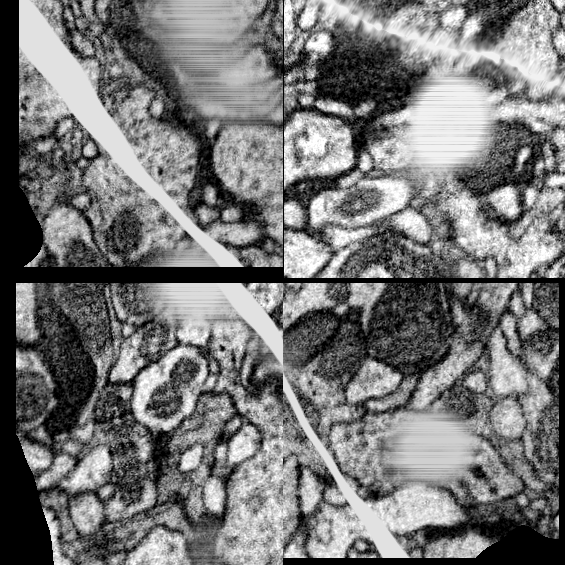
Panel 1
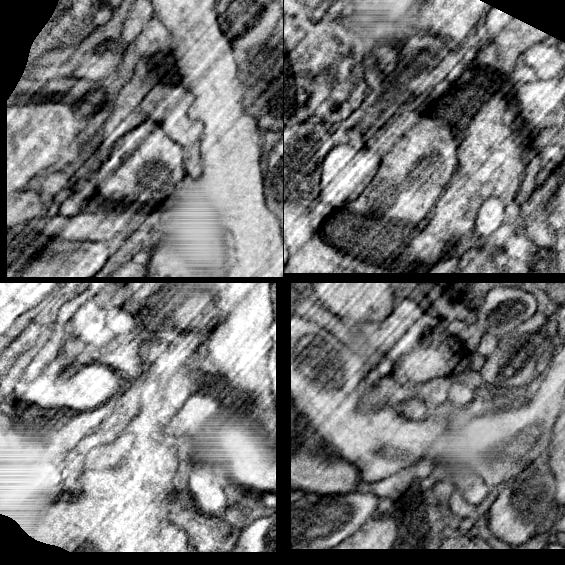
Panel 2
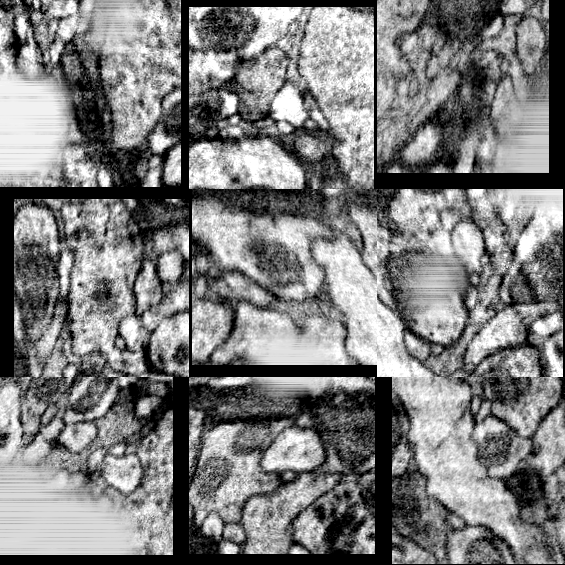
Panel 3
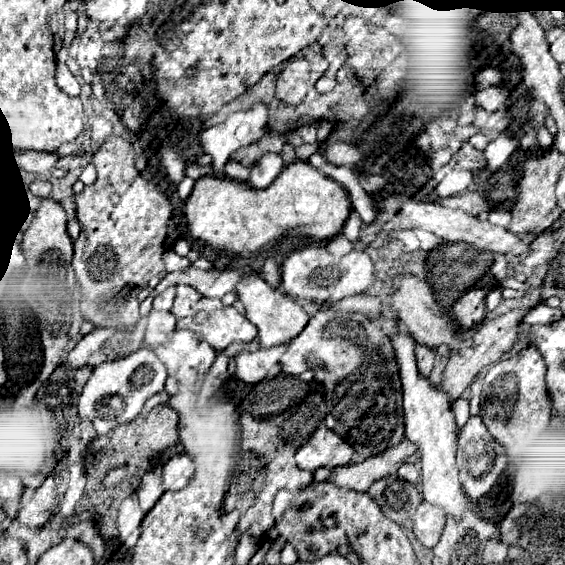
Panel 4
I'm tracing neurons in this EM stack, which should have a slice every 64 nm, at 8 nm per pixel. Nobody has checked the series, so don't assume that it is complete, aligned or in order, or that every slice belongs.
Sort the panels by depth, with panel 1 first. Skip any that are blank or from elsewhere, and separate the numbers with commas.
1, 4, 3, 2

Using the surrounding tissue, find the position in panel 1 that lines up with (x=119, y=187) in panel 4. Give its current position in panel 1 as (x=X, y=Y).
(x=138, y=145)

